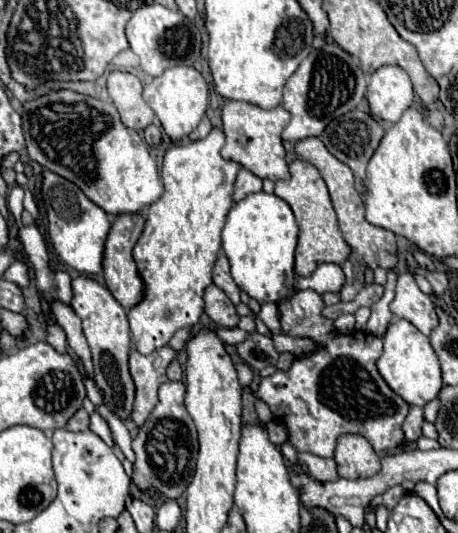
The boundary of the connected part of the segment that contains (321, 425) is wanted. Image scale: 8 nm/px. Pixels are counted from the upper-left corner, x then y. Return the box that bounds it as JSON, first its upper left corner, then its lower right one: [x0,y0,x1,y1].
[256,290,410,458]

